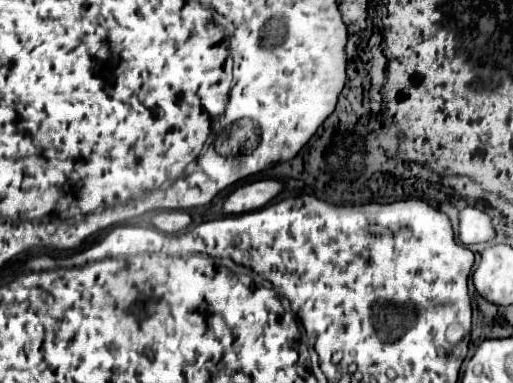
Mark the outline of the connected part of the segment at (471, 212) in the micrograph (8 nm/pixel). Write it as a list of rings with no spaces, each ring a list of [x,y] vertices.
[[[467,207],[461,211],[461,223],[459,223],[459,239],[463,245],[473,243],[491,243],[495,237],[495,229],[491,223],[491,217],[485,211],[479,211],[475,207]]]

